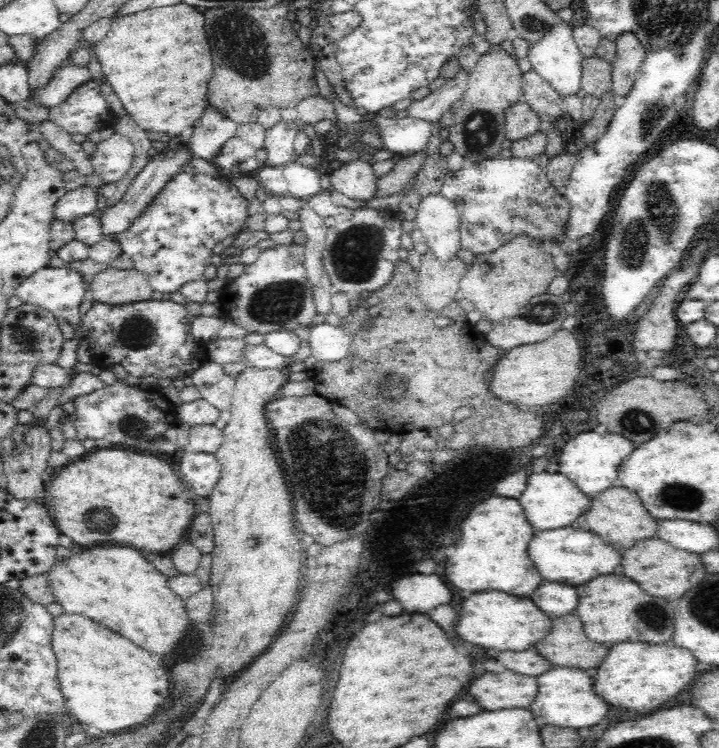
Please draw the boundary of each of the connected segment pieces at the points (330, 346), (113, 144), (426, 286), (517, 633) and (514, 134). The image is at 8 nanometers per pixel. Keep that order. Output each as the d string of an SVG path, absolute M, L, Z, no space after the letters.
M319 323L311 326L308 339L312 356L323 363L335 363L348 356L352 339L340 326Z
M114 132L96 145L96 152L88 156L93 170L98 172L104 185L118 182L132 166L134 143Z
M432 250L423 254L417 272L417 289L423 305L431 311L446 308L459 297L460 278L466 270L468 266L457 256L442 262Z
M478 592L462 602L460 620L456 632L462 640L480 644L484 648L496 648L500 652L520 652L532 649L536 642L550 634L552 618L538 608L531 598L510 596L506 592Z
M522 100L504 110L504 119L504 135L510 141L520 140L543 130L538 113Z

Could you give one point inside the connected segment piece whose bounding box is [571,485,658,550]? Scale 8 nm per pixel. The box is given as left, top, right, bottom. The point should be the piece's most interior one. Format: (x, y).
(617, 515)

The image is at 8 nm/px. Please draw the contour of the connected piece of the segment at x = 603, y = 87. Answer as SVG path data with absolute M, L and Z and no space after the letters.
M596 57L582 60L581 88L584 94L602 98L611 85L612 63Z

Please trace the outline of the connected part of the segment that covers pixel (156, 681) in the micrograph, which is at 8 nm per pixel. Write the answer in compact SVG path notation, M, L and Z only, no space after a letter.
M62 613L54 618L52 651L56 655L58 681L69 714L81 728L96 726L102 732L118 732L140 726L160 710L170 696L166 660L130 644L117 632L80 614Z

